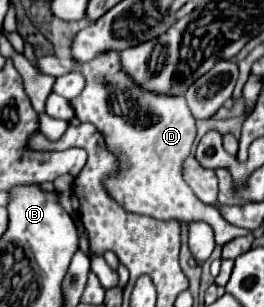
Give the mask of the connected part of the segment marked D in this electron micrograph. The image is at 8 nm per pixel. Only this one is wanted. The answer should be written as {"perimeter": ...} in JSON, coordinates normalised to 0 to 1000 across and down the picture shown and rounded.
{"perimeter":[[[398,169],[307,215],[322,287],[269,326],[284,378],[307,397],[345,397],[398,450],[398,476],[451,521],[451,554],[398,580],[405,632],[481,691],[557,697],[595,717],[769,717],[811,749],[830,801],[936,749],[867,730],[822,678],[769,664],[686,580],[686,534],[727,498],[746,440],[731,371],[693,313],[610,313],[519,287],[489,241],[458,221],[451,169]]]}

